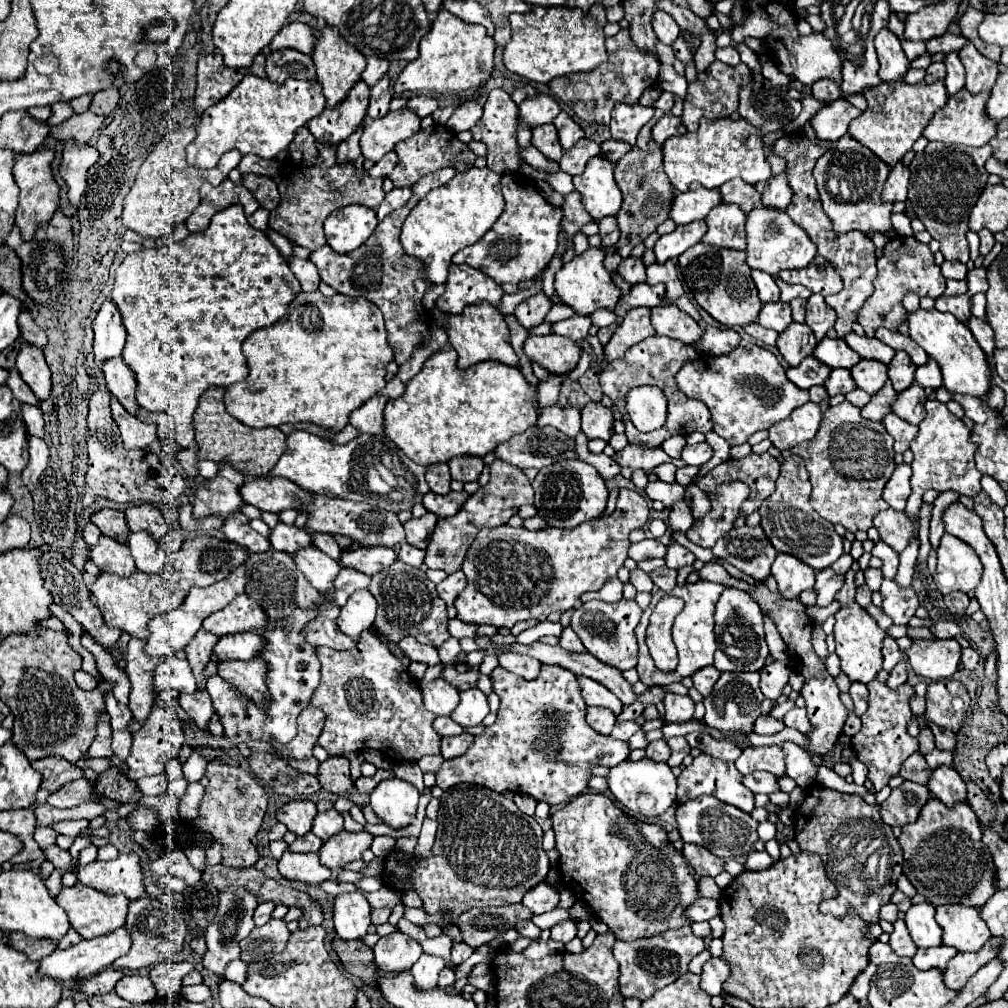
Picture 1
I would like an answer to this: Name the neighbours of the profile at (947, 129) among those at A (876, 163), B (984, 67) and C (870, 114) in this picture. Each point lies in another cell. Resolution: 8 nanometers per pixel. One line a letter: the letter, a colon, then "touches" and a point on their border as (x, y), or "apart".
A: apart
B: touches (977, 93)
C: touches (933, 115)

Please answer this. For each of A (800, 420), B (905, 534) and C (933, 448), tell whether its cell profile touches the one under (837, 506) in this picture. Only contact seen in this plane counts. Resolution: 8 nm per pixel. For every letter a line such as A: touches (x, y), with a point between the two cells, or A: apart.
A: touches (810, 438)
B: touches (877, 513)
C: apart

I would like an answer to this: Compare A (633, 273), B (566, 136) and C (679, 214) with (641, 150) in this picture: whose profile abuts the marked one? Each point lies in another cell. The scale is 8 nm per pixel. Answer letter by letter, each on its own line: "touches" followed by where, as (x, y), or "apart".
A: touches (621, 262)
B: apart
C: touches (669, 203)

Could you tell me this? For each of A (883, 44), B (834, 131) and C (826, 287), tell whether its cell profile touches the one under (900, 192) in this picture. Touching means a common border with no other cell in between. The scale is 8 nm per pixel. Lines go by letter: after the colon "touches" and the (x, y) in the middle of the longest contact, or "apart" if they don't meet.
A: apart
B: apart
C: apart

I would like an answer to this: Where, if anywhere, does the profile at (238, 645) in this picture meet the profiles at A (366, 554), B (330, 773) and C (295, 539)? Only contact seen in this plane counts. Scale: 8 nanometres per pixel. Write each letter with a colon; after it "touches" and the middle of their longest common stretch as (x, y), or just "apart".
A: apart
B: apart
C: apart

